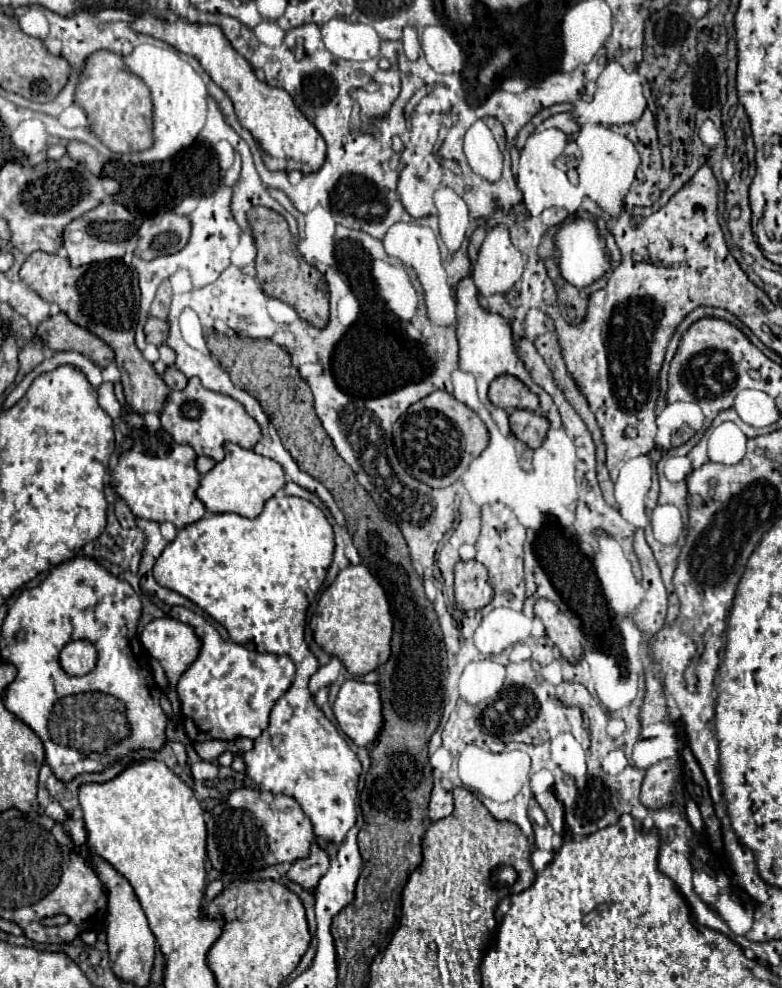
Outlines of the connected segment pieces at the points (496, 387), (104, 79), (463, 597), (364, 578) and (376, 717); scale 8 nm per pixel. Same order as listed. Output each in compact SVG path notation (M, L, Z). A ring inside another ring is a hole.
M503 374L497 376L489 386L489 400L505 410L511 408L525 408L525 410L537 410L539 398L515 376Z
M101 50L87 58L75 90L75 102L87 112L91 130L113 152L143 152L153 146L153 104L147 84L129 72L123 56Z
M457 562L455 566L455 600L461 612L477 612L493 600L489 572L481 562Z
M347 566L337 580L321 594L311 618L315 642L331 656L339 658L353 676L363 676L385 664L391 656L393 620L385 590L375 576L363 566Z
M347 680L333 704L339 728L357 744L369 746L383 727L381 698L375 684Z

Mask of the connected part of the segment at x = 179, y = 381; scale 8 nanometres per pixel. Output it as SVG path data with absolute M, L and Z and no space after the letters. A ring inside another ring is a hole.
M173 366L165 370L163 380L165 380L165 384L167 384L171 390L181 390L181 388L185 388L185 384L187 384L185 374L181 374L181 372L179 372L177 368L173 368Z

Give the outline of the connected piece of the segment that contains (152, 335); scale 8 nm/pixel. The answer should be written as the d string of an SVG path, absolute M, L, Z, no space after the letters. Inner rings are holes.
M149 318L147 324L145 324L145 336L147 336L147 342L159 346L165 342L169 334L169 324L165 320L159 320L159 318Z

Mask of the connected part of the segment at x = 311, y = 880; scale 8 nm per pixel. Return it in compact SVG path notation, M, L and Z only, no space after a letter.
M313 842L309 856L305 860L295 860L287 870L287 876L293 882L301 884L303 888L315 888L319 878L327 872L327 868L329 868L327 852L317 842Z

